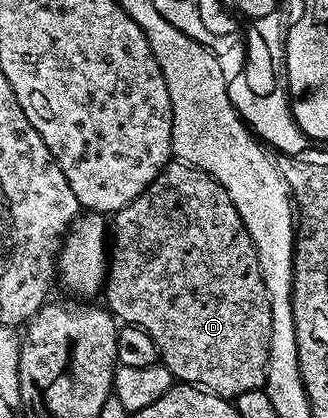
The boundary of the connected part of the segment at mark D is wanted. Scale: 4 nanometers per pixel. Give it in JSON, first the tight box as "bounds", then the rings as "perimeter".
{"bounds":[104,164,272,399],"perimeter":[[[167,164],[166,168],[158,174],[158,178],[134,202],[124,206],[119,213],[113,214],[112,245],[114,241],[114,250],[111,253],[109,250],[108,253],[108,280],[104,285],[107,301],[105,304],[119,322],[138,326],[154,340],[161,364],[170,370],[171,378],[217,393],[219,397],[234,399],[244,391],[261,389],[266,383],[266,364],[272,339],[272,311],[260,271],[258,252],[226,188],[219,181],[214,180],[209,173],[195,169],[192,165],[174,164]]]}

